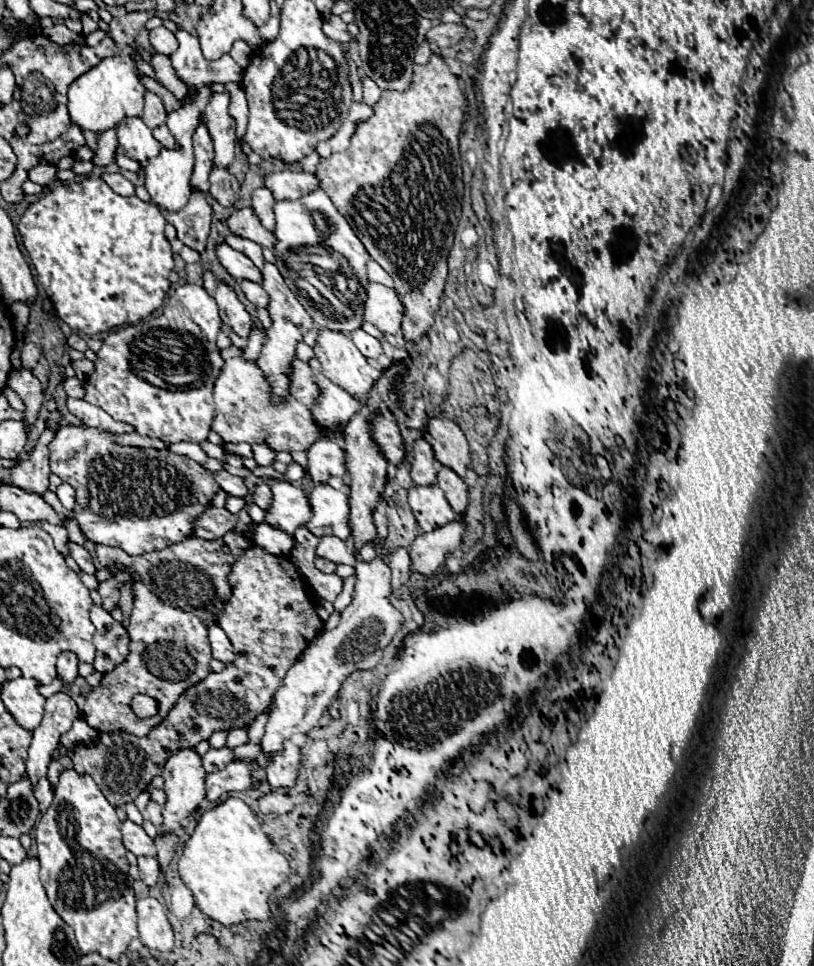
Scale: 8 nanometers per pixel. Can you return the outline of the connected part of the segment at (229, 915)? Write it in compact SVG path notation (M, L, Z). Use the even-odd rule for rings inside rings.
M229 797L203 813L179 859L179 875L193 891L197 907L223 925L239 925L251 919L271 919L273 913L269 907L269 897L281 883L287 881L289 873L289 861L275 849L267 833L261 829L259 817L239 797Z

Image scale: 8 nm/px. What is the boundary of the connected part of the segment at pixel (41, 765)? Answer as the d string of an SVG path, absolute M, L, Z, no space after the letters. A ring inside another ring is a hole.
M55 693L45 703L45 715L41 725L33 731L33 741L29 745L27 759L27 777L33 789L37 781L47 773L53 751L59 745L59 737L69 731L71 723L77 719L79 707L67 693Z

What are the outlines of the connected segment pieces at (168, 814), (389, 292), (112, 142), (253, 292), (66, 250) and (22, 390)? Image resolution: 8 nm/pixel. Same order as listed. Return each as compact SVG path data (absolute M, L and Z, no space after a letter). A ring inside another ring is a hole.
M181 749L175 755L171 755L163 769L163 791L167 795L167 801L163 805L163 827L165 833L175 833L183 827L183 821L197 809L197 805L205 799L205 769L201 765L201 757L195 749Z
M369 283L365 301L365 321L373 323L383 333L399 333L403 319L403 303L399 301L395 289L381 283Z
M115 129L103 131L103 133L99 135L99 147L97 147L97 151L95 151L93 163L101 165L101 167L113 163L115 149L117 149L117 131L115 131Z
M241 281L241 287L243 287L243 293L247 295L247 299L253 305L257 305L257 307L267 307L269 305L269 295L267 295L267 291L259 283Z
M97 175L67 185L57 181L51 191L27 207L19 221L23 245L37 271L39 283L57 311L57 317L71 329L87 335L137 323L163 305L171 287L167 277L173 271L173 251L163 227L165 219L153 203L145 203L139 197L121 197Z
M19 369L19 371L13 371L13 375L9 377L7 381L9 387L13 387L19 397L23 399L25 403L25 419L23 419L23 425L25 425L25 431L29 433L33 423L37 421L37 415L39 415L39 409L43 405L43 389L41 389L41 383L37 381L37 377L27 371L27 369Z

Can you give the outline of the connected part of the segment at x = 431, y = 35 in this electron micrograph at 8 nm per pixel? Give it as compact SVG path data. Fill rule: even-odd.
M437 25L427 33L429 43L433 43L435 47L451 47L455 43L459 43L465 37L467 27L465 25Z

